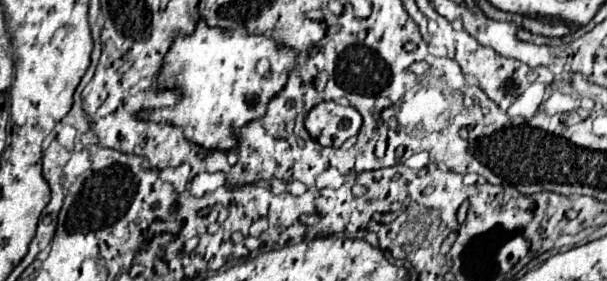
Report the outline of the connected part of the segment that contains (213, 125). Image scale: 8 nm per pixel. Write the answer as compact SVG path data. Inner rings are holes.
M200 19L192 35L172 43L160 71L160 89L178 89L182 97L174 107L140 111L138 119L180 125L186 139L206 151L232 151L238 145L236 133L250 121L264 117L268 101L284 89L294 59L296 51L278 45L270 35L210 27ZM262 61L268 63L268 69L260 73L258 63Z

